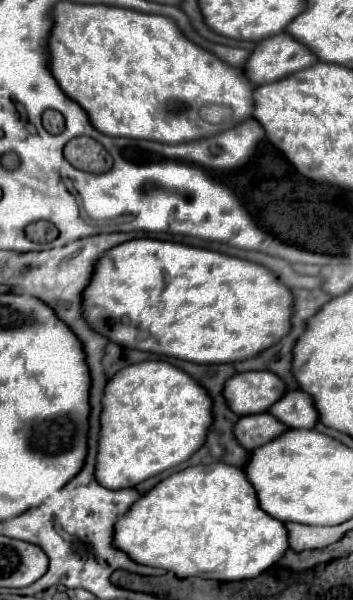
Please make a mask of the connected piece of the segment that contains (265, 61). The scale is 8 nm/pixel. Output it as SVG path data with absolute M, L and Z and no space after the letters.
M282 32L258 42L244 64L244 74L254 86L258 86L280 80L316 62L316 56L310 54L306 46Z

